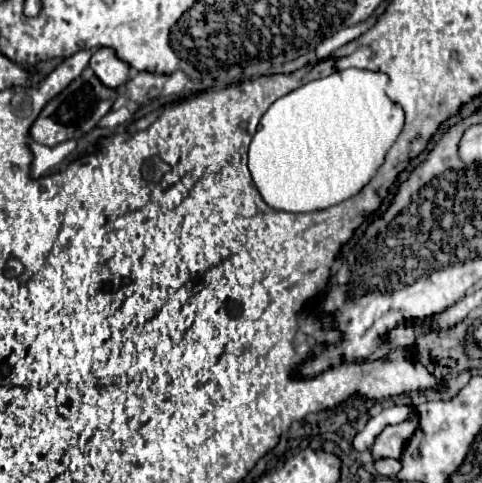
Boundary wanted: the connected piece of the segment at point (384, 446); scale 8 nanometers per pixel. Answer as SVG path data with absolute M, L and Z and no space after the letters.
M416 416L408 418L406 422L386 427L376 438L370 450L374 458L400 458L404 450L404 442L412 438L416 430Z

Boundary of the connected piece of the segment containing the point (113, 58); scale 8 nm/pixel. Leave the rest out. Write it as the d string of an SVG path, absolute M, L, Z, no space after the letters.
M98 48L90 58L90 68L108 88L118 88L128 82L128 64L112 48Z

